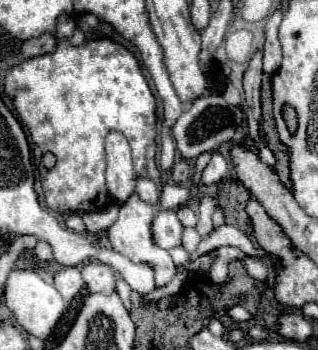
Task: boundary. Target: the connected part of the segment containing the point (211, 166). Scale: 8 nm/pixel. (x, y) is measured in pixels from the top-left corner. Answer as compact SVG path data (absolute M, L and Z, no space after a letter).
M214 151L212 153L212 161L208 163L208 167L202 171L202 179L200 179L200 183L202 185L214 185L214 183L220 183L222 179L224 179L224 175L226 175L226 159L218 153L218 151Z

